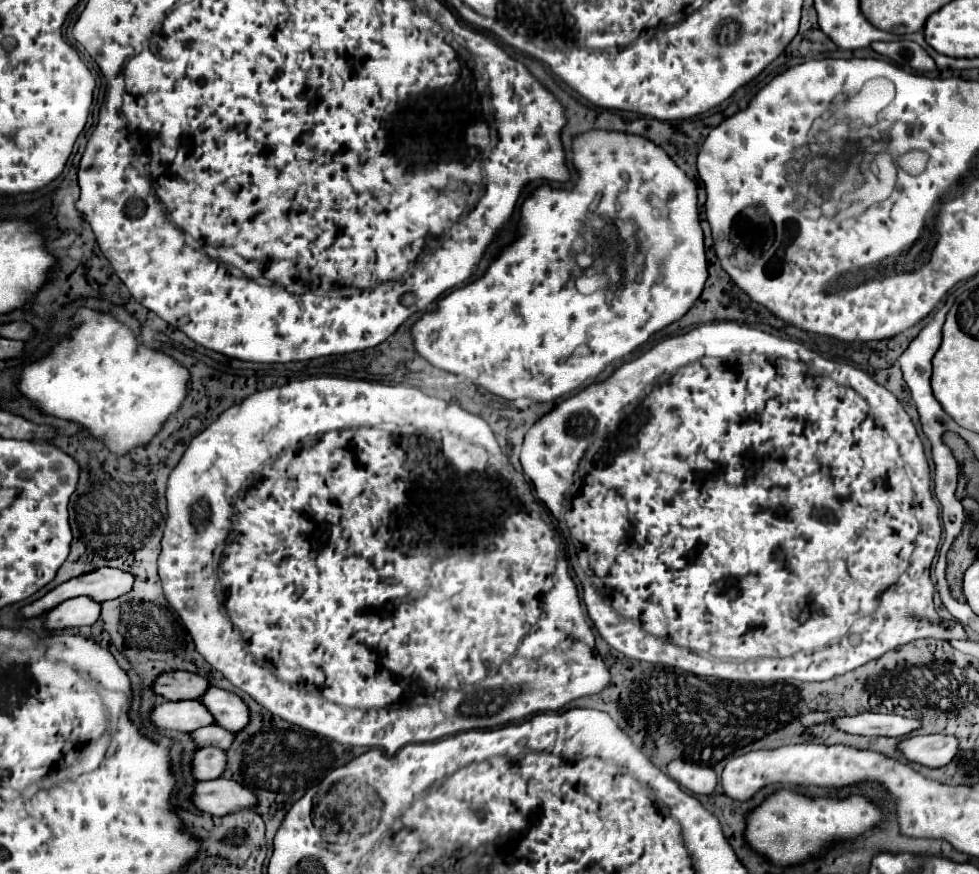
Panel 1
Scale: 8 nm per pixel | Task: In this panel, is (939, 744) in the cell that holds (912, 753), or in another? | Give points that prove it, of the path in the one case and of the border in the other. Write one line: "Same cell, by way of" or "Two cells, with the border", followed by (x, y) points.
Same cell, by way of (925, 742)

